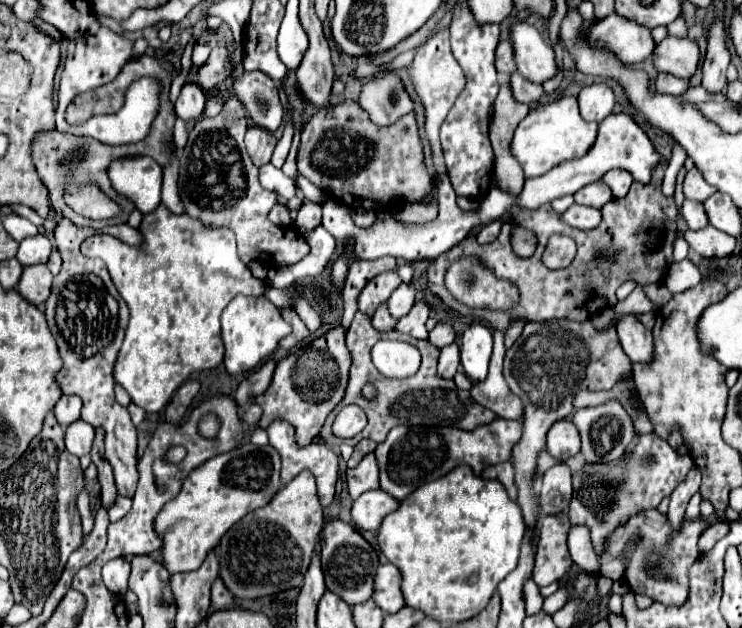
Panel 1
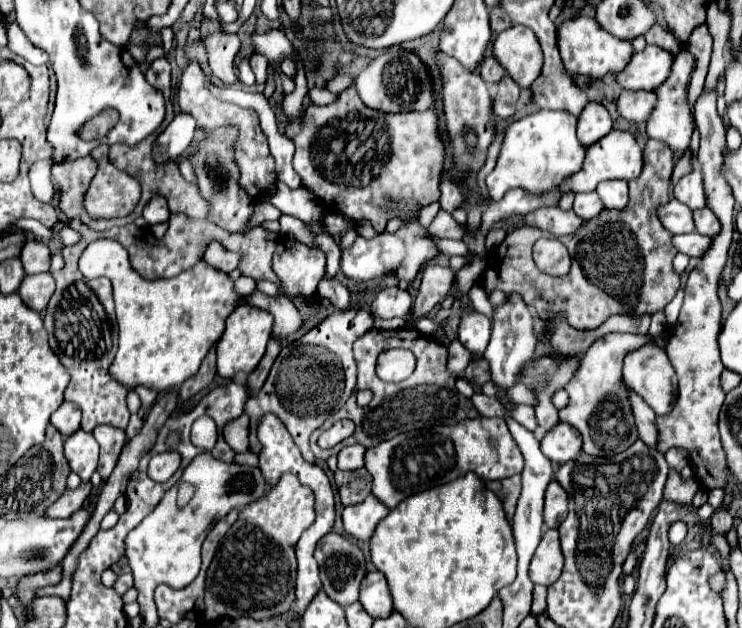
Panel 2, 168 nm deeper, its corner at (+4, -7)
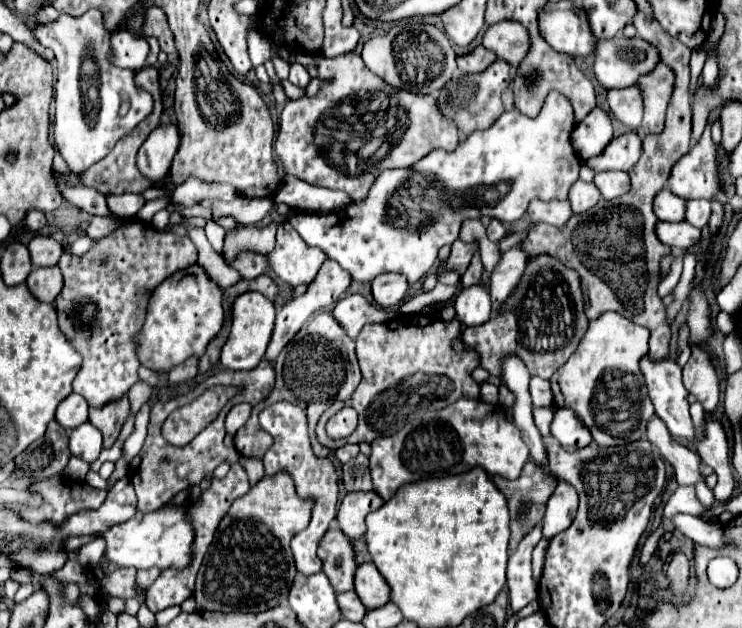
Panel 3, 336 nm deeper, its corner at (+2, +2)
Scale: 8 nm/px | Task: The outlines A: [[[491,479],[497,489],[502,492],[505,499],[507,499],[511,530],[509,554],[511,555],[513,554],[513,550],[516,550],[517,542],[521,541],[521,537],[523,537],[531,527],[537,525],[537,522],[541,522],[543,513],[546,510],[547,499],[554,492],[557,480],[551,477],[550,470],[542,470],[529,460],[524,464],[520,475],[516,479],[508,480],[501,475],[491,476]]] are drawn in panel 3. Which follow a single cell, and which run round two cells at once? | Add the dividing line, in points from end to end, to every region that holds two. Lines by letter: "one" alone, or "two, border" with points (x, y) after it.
A: one

